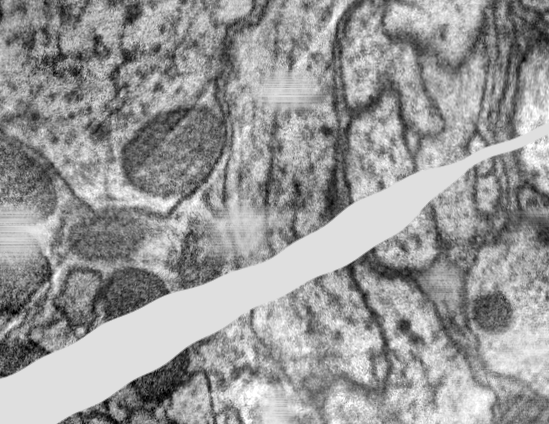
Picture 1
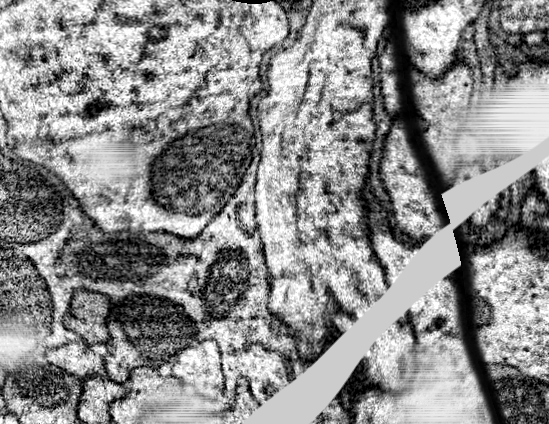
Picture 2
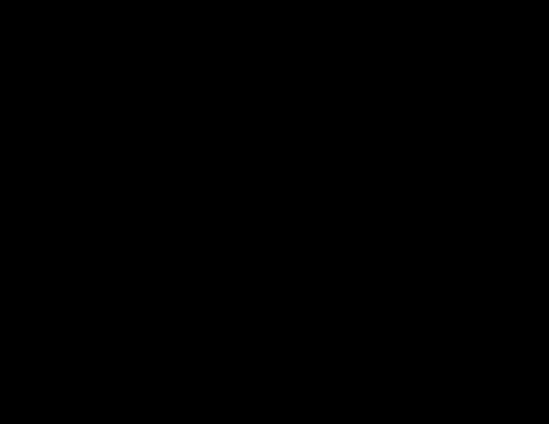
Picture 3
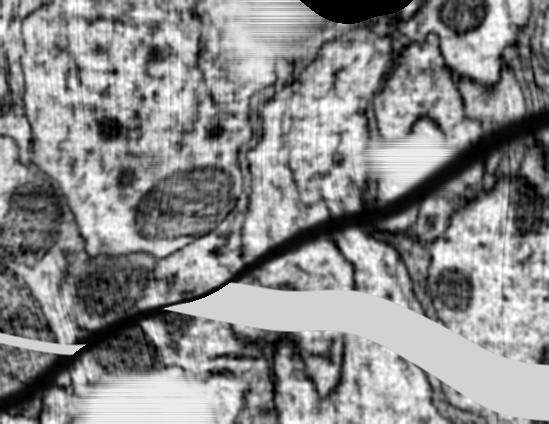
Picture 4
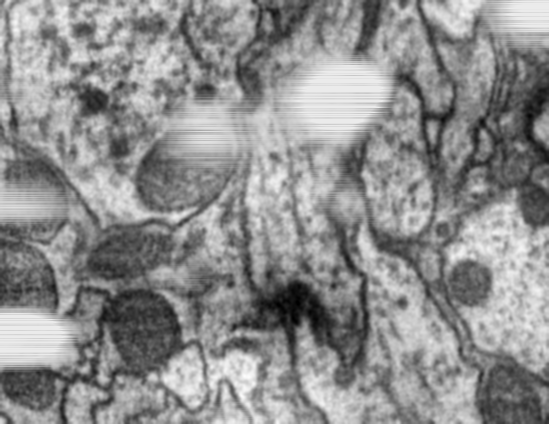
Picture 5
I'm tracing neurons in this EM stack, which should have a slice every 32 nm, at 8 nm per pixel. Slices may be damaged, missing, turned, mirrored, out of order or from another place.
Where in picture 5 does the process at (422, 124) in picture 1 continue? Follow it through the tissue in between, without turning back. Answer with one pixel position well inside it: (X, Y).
(401, 45)

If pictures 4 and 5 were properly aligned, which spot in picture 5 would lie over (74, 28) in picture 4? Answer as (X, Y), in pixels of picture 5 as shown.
(59, 13)

